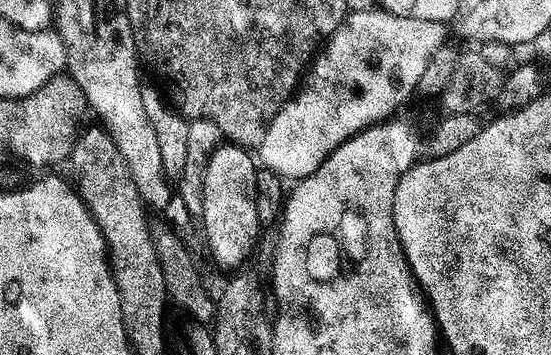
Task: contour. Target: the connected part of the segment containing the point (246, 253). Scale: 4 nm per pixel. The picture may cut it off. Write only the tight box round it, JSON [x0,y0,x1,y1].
[199,144,263,266]

